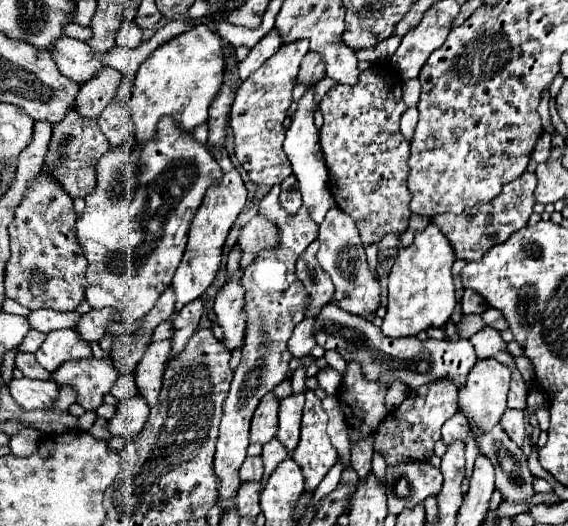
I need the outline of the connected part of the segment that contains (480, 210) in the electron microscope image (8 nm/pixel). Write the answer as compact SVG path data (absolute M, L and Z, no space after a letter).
M525 171L519 179L507 183L503 187L501 195L495 197L493 201L483 203L483 205L475 205L475 207L463 211L461 215L455 215L455 213L435 215L431 221L449 239L451 247L455 249L457 259L479 261L487 249L491 249L497 243L507 241L515 231L519 231L521 227L527 225L527 221L529 221L529 217L533 213L533 205L535 205L535 199L533 199L535 185L537 185L535 173Z

